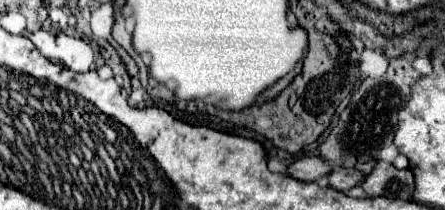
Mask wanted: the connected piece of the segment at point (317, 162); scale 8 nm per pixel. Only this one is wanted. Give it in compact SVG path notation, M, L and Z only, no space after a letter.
M320 156L300 158L294 164L290 164L290 168L288 168L290 176L294 176L296 180L306 180L306 182L324 180L324 176L328 176L330 172L332 172L330 164L326 160L322 160Z

